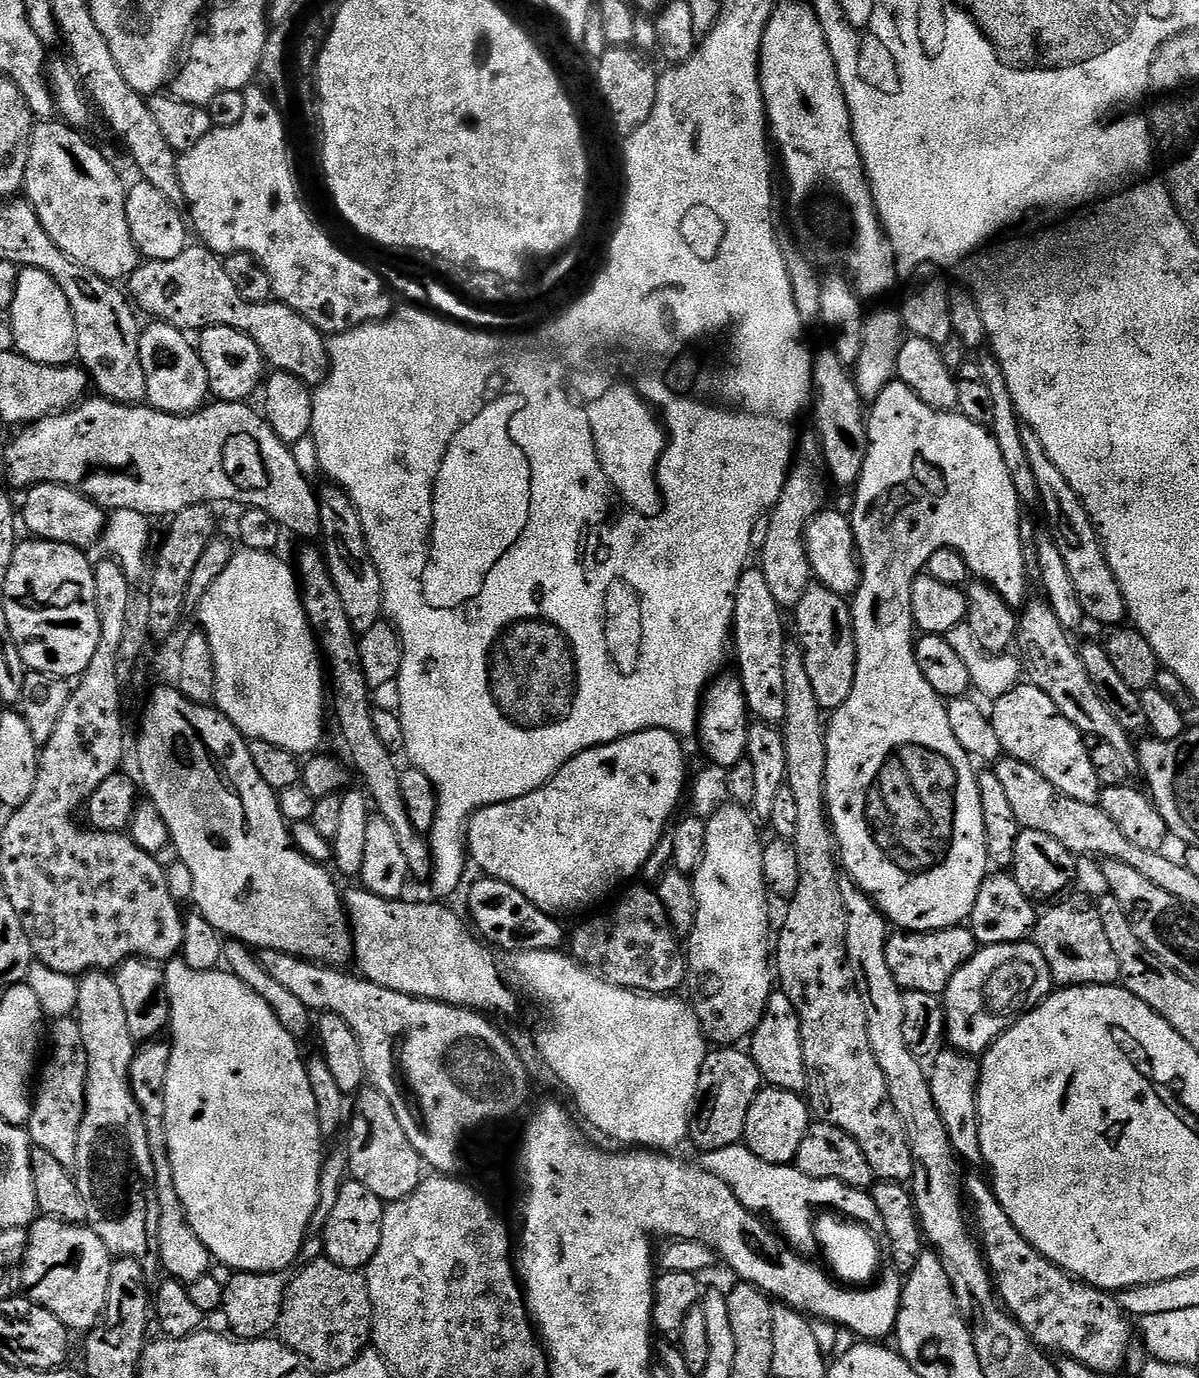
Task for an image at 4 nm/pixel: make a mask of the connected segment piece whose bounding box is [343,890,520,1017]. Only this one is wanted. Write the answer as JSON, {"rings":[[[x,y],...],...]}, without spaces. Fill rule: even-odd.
{"rings":[[[363,890],[352,892],[349,896],[347,893],[343,902],[352,938],[354,964],[360,967],[357,968],[359,975],[365,980],[407,996],[417,996],[420,1000],[439,1000],[441,1004],[470,1008],[493,1017],[512,1016],[519,1010],[517,993],[512,993],[508,989],[509,981],[500,977],[495,958],[487,952],[489,949],[475,935],[468,936],[463,922],[450,909],[443,908],[443,903],[411,904],[408,898],[387,900]]]}

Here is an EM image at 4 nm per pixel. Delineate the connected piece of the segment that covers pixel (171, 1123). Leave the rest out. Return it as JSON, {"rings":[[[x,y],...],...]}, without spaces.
{"rings":[[[172,962],[167,965],[166,999],[168,1003],[170,1031],[172,1030],[172,1049],[167,1049],[165,1066],[165,1146],[170,1166],[173,1168],[173,1186],[177,1191],[184,1217],[217,1265],[225,1264],[233,1273],[258,1272],[274,1273],[291,1269],[297,1263],[299,1250],[308,1236],[307,1224],[310,1222],[316,1203],[319,1200],[319,1178],[322,1169],[320,1162],[319,1119],[316,1116],[314,1092],[310,1078],[307,1077],[305,1061],[294,1048],[295,1041],[281,1027],[272,1008],[254,990],[250,990],[233,972],[213,970],[210,972],[189,972],[183,963]]]}

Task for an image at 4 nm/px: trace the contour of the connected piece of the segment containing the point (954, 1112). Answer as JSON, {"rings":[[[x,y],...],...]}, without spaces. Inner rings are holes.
{"rings":[[[940,1050],[935,1053],[927,1073],[930,1094],[934,1098],[934,1106],[938,1106],[938,1114],[942,1118],[942,1126],[946,1126],[946,1134],[950,1138],[952,1148],[961,1161],[969,1160],[972,1164],[980,1164],[980,1123],[976,1109],[976,1090],[980,1087],[980,1060],[968,1056],[965,1052]]]}

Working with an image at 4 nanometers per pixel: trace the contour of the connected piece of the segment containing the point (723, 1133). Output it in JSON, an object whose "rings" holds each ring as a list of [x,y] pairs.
{"rings":[[[720,1046],[709,1051],[702,1062],[702,1070],[698,1074],[698,1086],[692,1099],[692,1114],[688,1118],[688,1140],[700,1147],[701,1153],[722,1150],[722,1146],[734,1146],[744,1139],[746,1114],[750,1114],[750,1106],[762,1087],[760,1071],[747,1051],[739,1052],[736,1046]]]}

